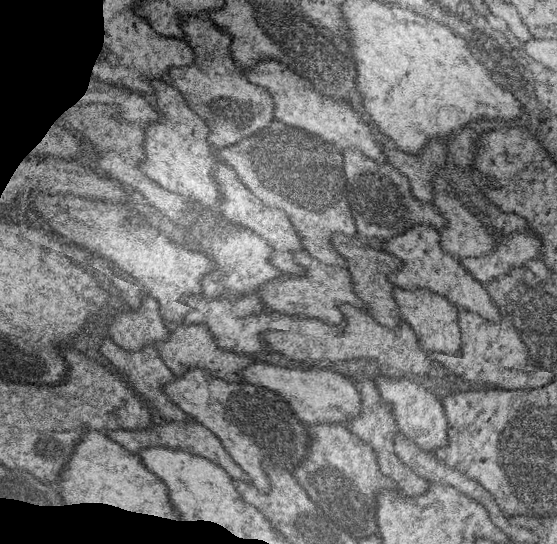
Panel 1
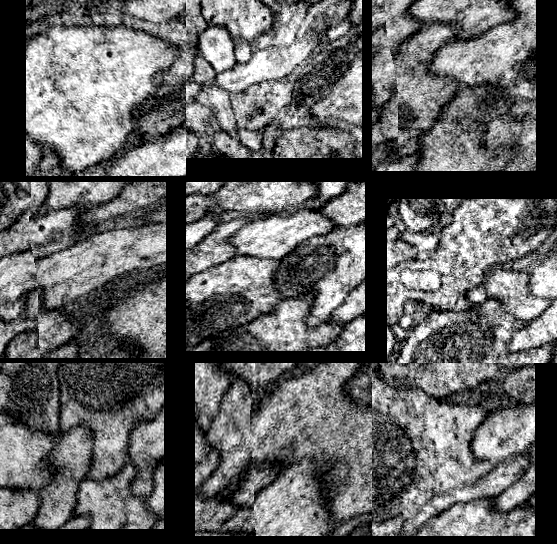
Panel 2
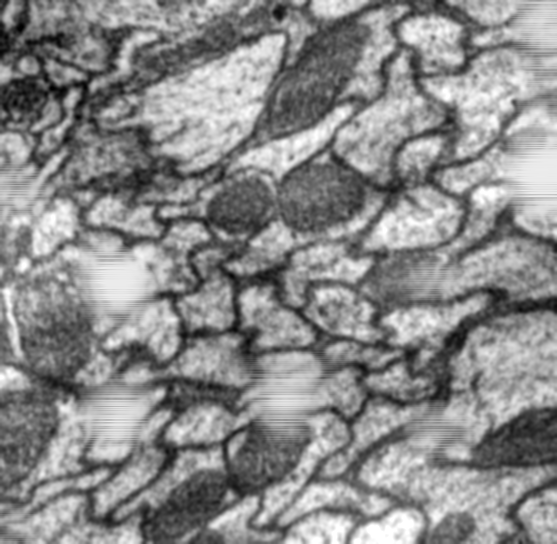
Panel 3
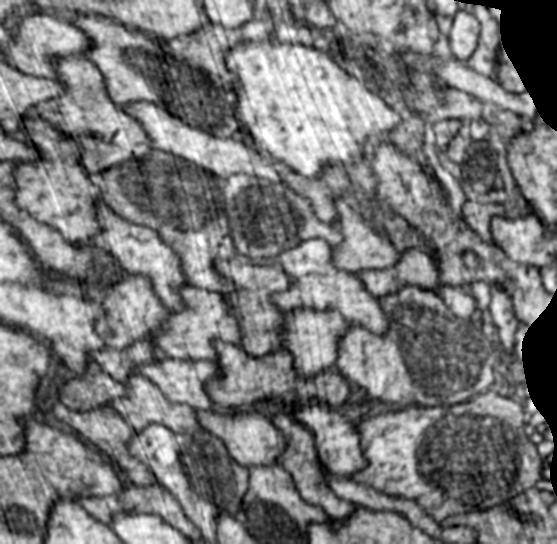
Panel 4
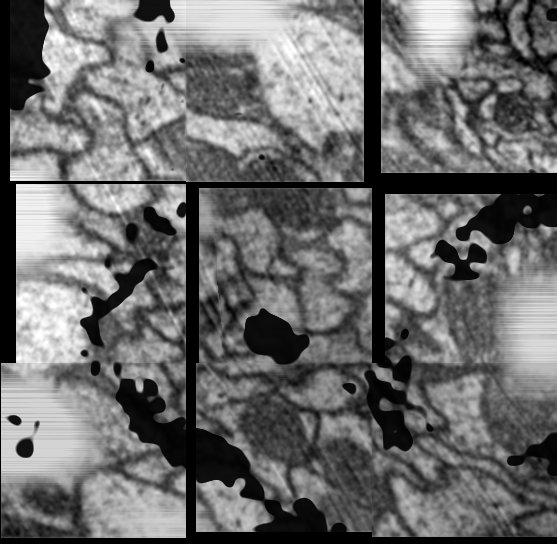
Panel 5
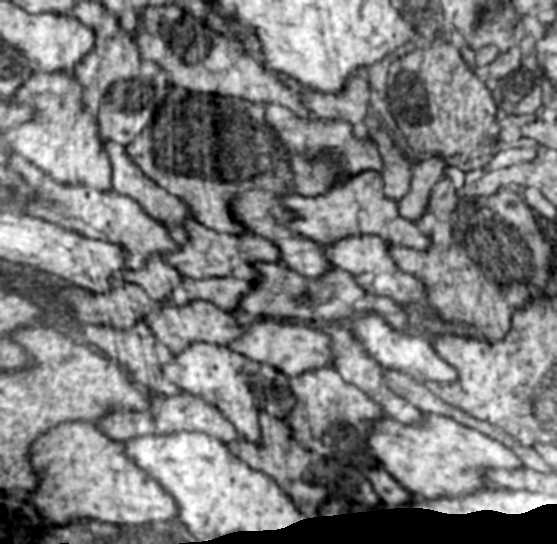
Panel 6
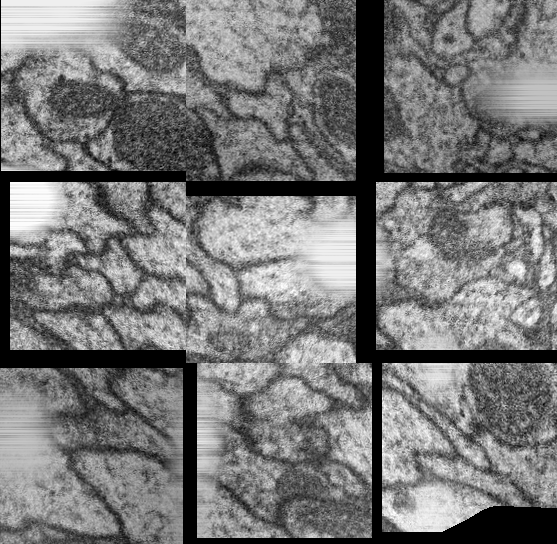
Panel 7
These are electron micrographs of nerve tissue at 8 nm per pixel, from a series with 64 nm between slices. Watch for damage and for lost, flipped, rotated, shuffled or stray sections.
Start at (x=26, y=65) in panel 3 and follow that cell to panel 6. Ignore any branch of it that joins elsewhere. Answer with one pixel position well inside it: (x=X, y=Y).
(x=507, y=62)

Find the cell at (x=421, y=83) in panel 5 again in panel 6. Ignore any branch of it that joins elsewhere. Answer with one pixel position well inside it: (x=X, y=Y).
(x=325, y=18)

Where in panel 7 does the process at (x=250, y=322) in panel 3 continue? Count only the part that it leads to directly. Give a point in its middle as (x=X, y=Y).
(x=174, y=250)

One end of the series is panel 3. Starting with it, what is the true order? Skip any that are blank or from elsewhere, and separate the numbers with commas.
3, 5, 4, 1, 2, 6, 7

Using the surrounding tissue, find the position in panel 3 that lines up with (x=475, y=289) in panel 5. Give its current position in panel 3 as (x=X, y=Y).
(x=69, y=277)

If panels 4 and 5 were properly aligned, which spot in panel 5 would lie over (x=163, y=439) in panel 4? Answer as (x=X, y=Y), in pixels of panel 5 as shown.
(x=208, y=382)

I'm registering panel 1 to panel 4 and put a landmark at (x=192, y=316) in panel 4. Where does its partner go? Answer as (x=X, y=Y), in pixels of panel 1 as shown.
(x=327, y=288)

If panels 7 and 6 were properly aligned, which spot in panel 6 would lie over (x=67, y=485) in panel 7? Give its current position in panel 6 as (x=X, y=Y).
(x=105, y=470)

